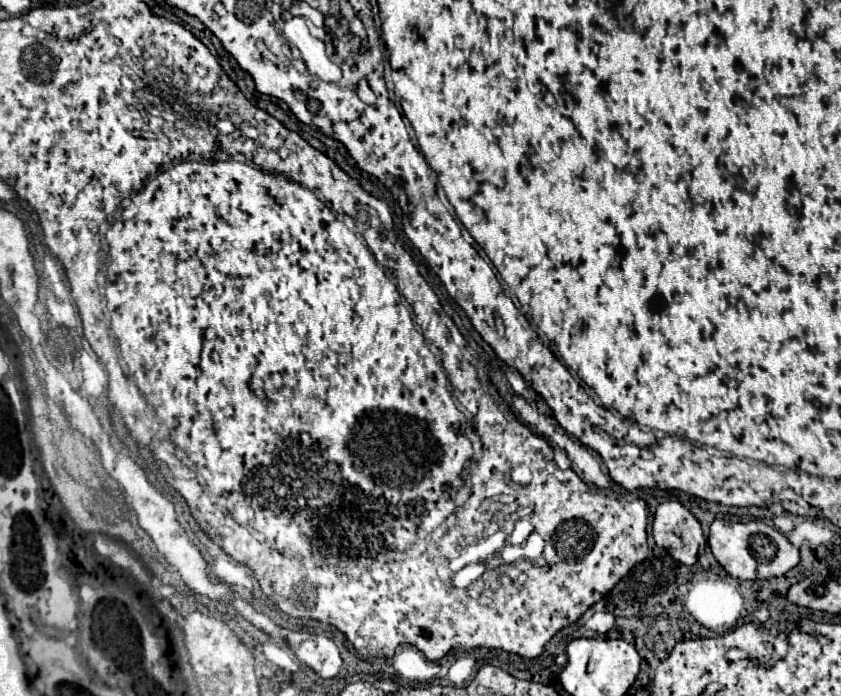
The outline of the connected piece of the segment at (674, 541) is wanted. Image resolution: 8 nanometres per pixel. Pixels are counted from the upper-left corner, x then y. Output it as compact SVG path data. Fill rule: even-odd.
M677 499L657 507L653 537L659 547L665 547L671 557L683 565L697 563L699 551L707 545L699 519Z

